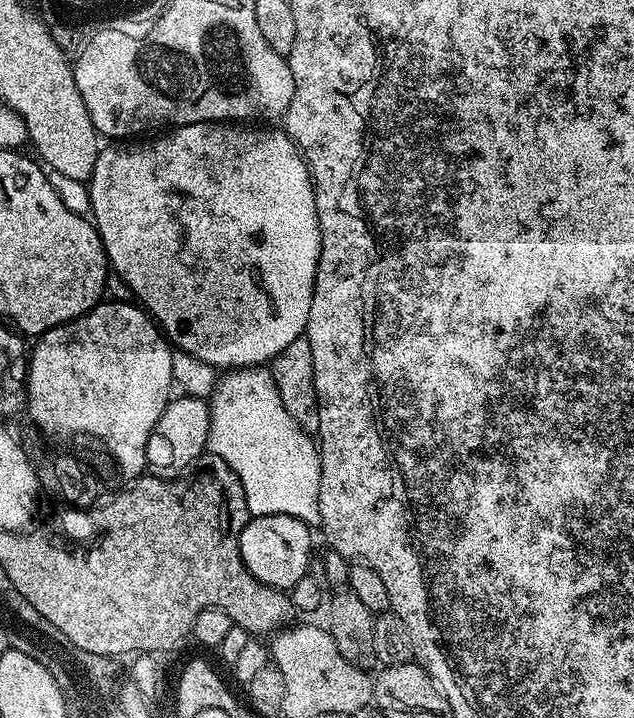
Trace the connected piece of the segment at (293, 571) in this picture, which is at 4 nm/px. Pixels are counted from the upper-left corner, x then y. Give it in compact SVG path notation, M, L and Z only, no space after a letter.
M286 514L251 517L240 535L240 557L246 570L250 570L258 582L271 588L291 590L298 578L309 575L308 555L312 552L312 532L309 525Z

